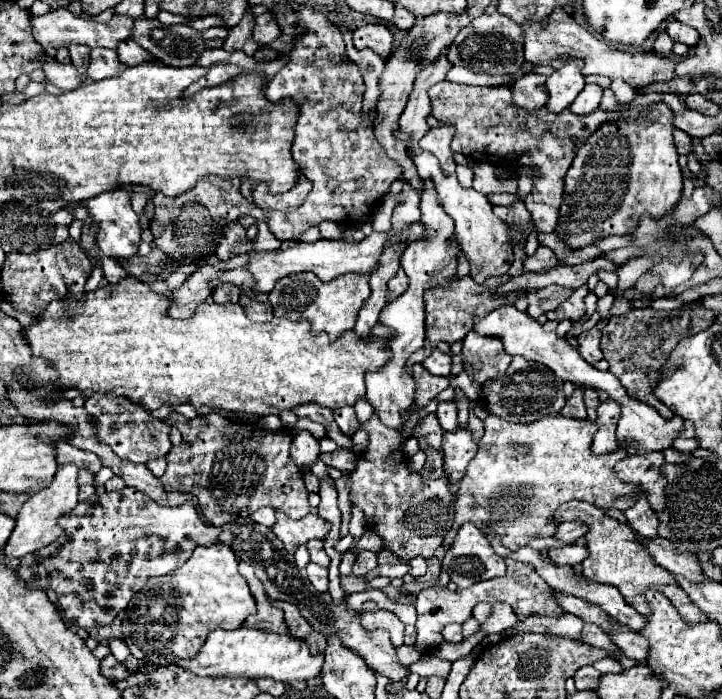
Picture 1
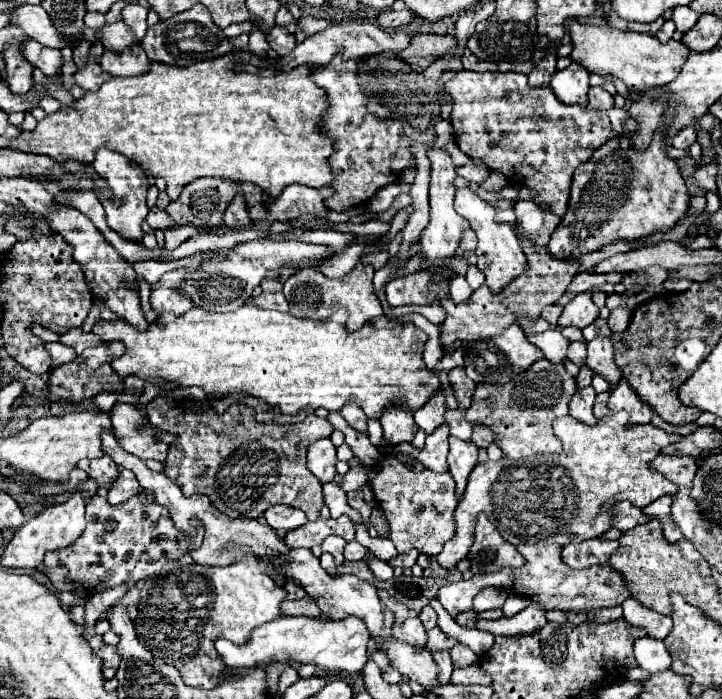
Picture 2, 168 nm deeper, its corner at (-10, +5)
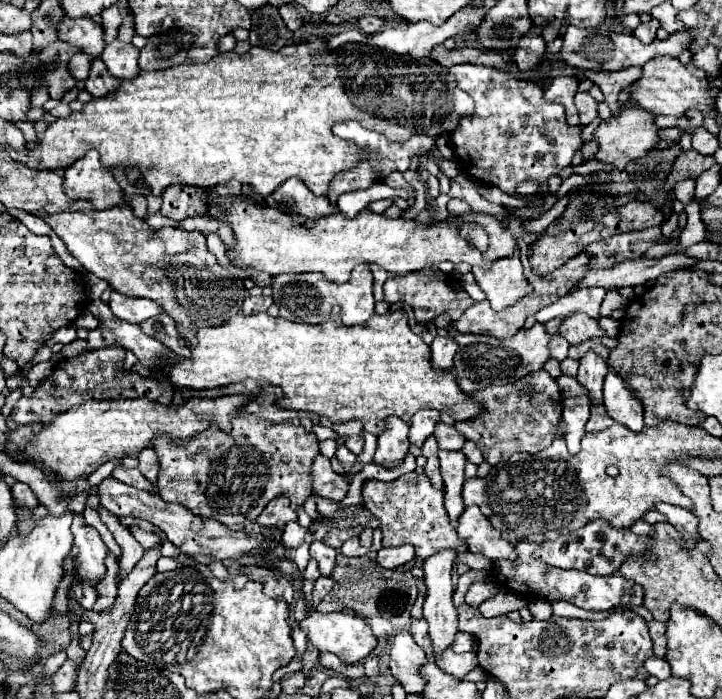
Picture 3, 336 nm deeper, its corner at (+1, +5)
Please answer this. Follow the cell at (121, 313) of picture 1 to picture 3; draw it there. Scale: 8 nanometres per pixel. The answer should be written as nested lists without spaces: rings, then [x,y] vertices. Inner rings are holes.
[[[402,309],[386,315],[372,315],[366,323],[354,327],[346,327],[340,321],[338,313],[318,325],[294,323],[282,317],[274,319],[268,313],[238,313],[222,325],[198,329],[196,337],[196,345],[186,345],[192,357],[176,355],[172,363],[168,363],[168,367],[162,367],[164,377],[176,387],[212,389],[244,379],[256,379],[282,387],[288,405],[286,409],[312,411],[320,417],[330,417],[332,421],[360,419],[364,423],[364,431],[370,431],[374,435],[384,429],[384,419],[390,415],[396,415],[408,423],[410,417],[420,409],[446,411],[456,421],[464,421],[480,413],[480,405],[460,391],[450,371],[436,371],[430,367],[430,347],[422,341],[422,337],[410,331],[406,313]]]

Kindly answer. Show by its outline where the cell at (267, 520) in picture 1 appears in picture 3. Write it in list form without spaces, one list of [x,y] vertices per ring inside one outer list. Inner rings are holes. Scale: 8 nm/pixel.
[[[284,497],[272,499],[272,503],[268,503],[268,507],[256,519],[256,523],[262,527],[284,527],[290,521],[298,521],[298,517],[290,509],[290,501]]]

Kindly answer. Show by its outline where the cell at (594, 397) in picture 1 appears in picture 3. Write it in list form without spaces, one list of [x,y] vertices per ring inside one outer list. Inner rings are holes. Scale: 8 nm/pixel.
[[[592,405],[590,407],[590,419],[586,423],[586,431],[600,431],[604,427],[610,427],[612,419],[608,417],[608,413],[604,411],[602,405]]]

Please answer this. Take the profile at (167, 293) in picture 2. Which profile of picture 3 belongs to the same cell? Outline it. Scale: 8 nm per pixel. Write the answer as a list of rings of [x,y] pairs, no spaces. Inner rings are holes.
[[[112,291],[110,297],[110,309],[118,319],[124,319],[128,323],[142,323],[144,319],[162,315],[164,309],[152,301],[152,299],[136,299],[136,297],[126,297],[118,291]]]

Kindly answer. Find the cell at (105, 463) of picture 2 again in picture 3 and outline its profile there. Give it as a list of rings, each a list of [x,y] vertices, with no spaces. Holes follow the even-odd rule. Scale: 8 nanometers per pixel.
[[[114,477],[104,479],[96,487],[96,495],[100,497],[100,503],[118,517],[140,517],[140,519],[154,523],[156,527],[160,527],[166,533],[168,541],[172,541],[186,555],[212,555],[214,559],[224,561],[224,559],[238,559],[244,551],[250,551],[250,549],[260,549],[262,553],[268,551],[268,539],[252,537],[252,535],[246,535],[240,531],[230,531],[228,527],[224,527],[212,519],[196,517],[186,507],[180,507],[176,503],[166,503],[158,495],[152,495],[148,491],[126,485]]]

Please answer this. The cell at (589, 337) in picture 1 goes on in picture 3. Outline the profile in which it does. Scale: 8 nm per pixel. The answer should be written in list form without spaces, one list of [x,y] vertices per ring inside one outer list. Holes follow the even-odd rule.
[[[588,351],[580,359],[580,369],[578,369],[576,379],[582,387],[590,391],[592,403],[602,403],[602,383],[604,383],[606,373],[608,373],[608,365],[598,353]]]

